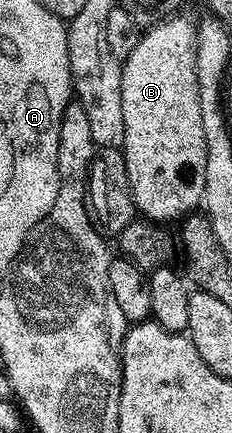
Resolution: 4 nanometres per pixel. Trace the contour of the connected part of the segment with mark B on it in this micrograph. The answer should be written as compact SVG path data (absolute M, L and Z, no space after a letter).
M173 16L145 29L138 48L122 62L122 149L126 172L130 176L137 211L145 219L157 223L168 222L171 218L180 220L193 213L201 205L206 180L206 136L202 132L200 85L196 79L196 31L193 23L180 17Z

